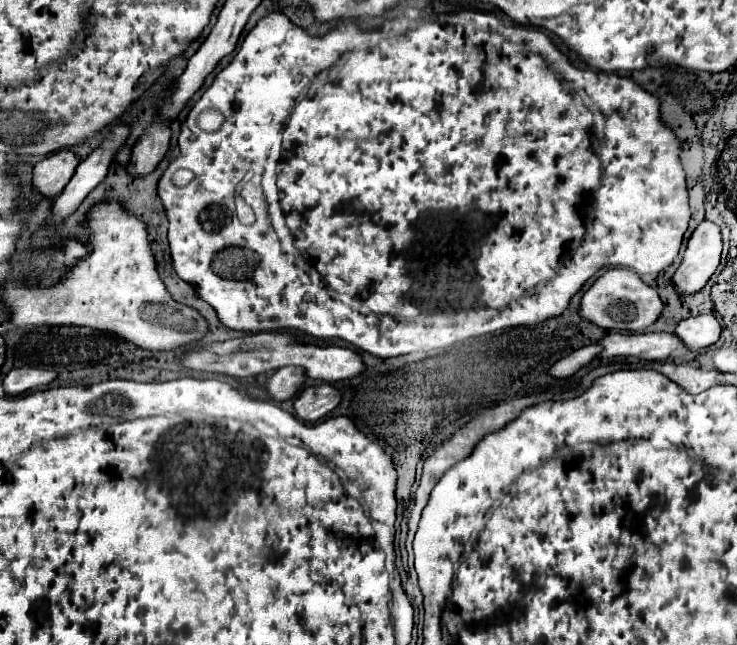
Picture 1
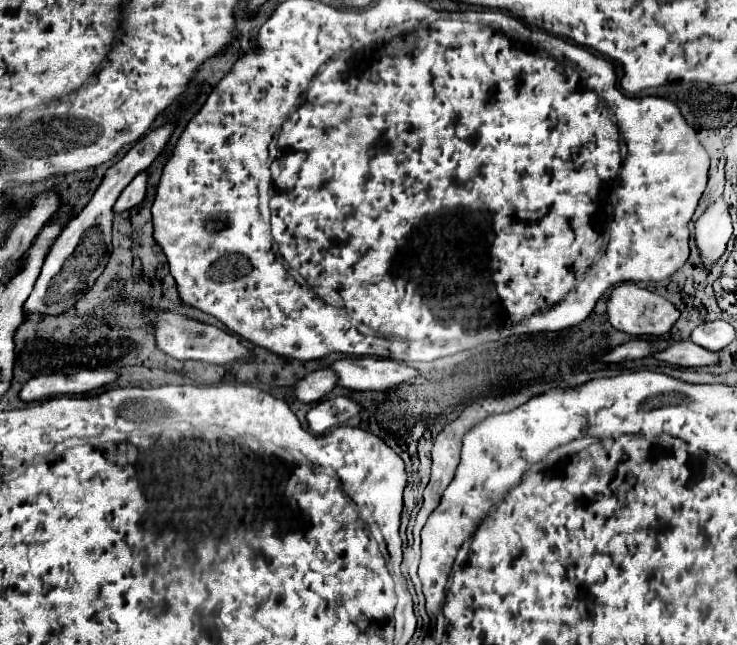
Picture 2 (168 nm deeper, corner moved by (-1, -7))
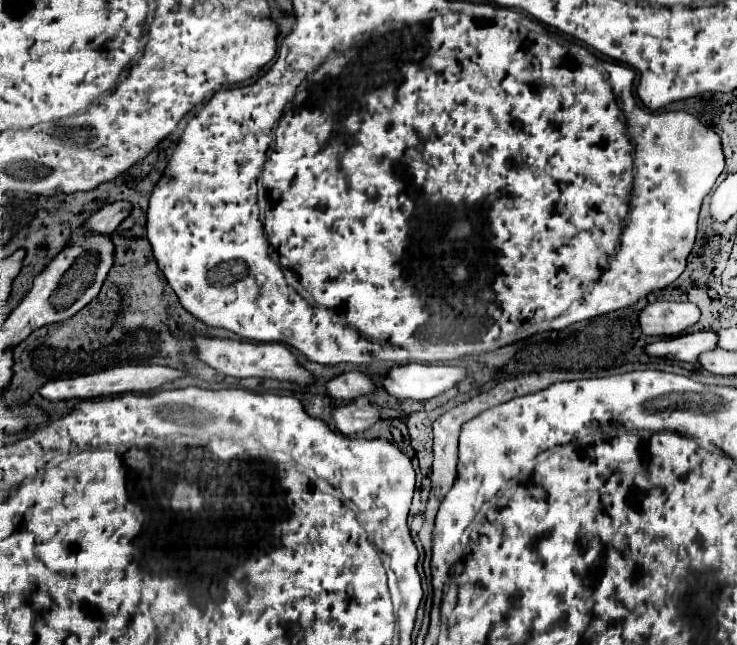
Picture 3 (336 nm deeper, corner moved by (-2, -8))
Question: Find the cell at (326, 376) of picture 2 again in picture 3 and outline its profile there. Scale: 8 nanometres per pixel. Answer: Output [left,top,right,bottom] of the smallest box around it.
[328,372,376,400]

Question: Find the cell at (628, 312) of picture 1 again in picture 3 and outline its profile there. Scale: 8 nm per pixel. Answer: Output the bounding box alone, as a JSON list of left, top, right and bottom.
[640,302,700,338]

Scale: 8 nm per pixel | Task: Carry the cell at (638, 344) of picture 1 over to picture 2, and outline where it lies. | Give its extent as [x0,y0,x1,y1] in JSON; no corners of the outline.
[653,341,719,367]

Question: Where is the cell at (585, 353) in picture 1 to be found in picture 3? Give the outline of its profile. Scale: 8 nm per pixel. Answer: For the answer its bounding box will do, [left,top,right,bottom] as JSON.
[646,332,718,364]

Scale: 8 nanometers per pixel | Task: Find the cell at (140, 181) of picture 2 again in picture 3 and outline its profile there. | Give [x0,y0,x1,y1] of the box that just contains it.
[84,202,132,234]

